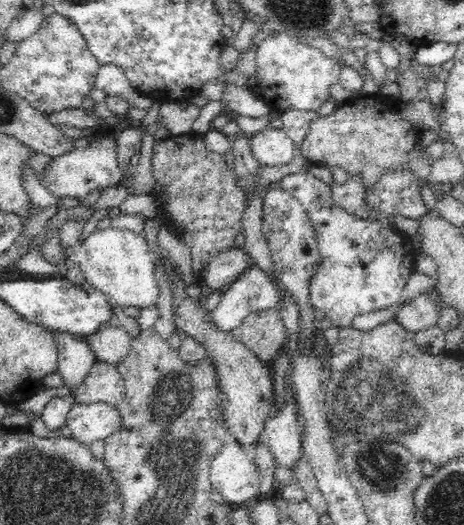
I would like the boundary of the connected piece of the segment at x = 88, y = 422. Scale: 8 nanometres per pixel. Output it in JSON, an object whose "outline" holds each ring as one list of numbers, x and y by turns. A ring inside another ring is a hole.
{"outline":[[76,403,66,417,71,437,86,445,118,433,122,420,118,408,106,403]]}

